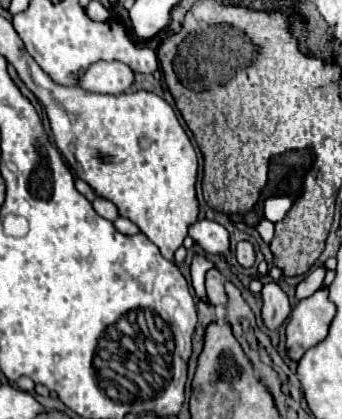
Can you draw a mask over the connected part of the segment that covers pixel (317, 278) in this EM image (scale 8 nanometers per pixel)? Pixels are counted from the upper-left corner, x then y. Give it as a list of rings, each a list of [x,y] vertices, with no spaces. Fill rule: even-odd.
[[[324,266],[314,268],[314,270],[296,286],[296,298],[304,298],[304,296],[310,296],[312,292],[316,292],[316,290],[322,286],[322,282],[324,282],[324,274],[326,274]]]

